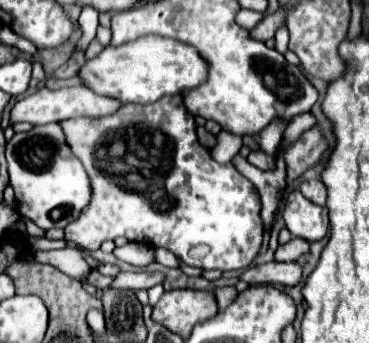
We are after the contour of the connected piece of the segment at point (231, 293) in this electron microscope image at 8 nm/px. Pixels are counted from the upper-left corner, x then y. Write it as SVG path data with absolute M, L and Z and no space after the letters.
M218 287L214 289L214 295L216 295L216 303L218 303L218 309L224 311L230 303L236 301L238 297L238 291L234 287Z

